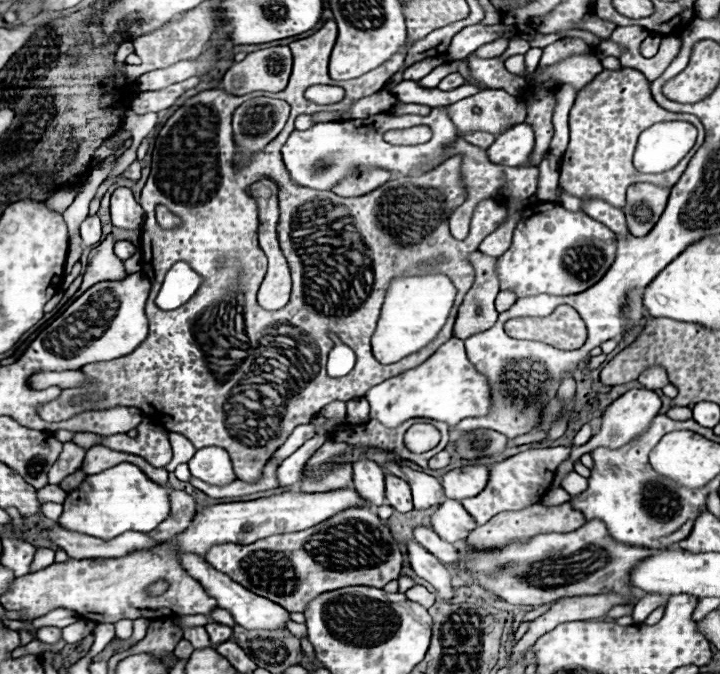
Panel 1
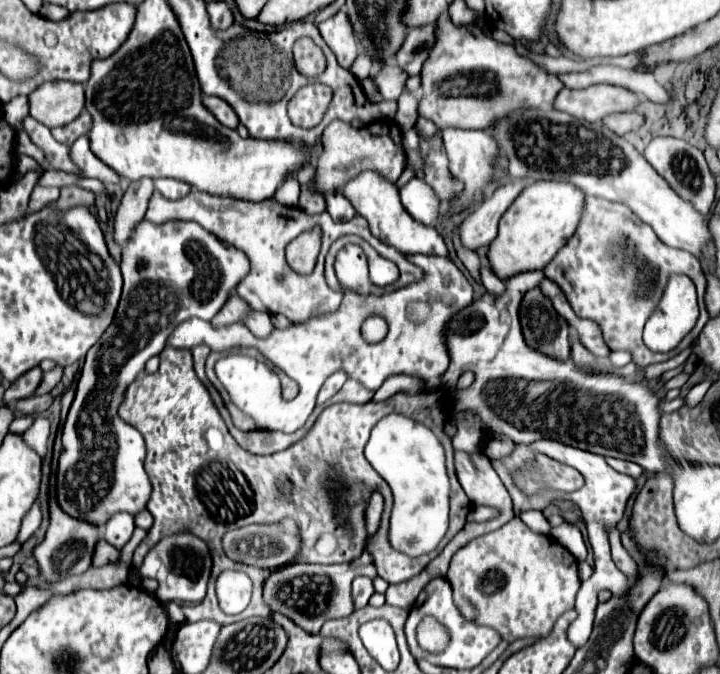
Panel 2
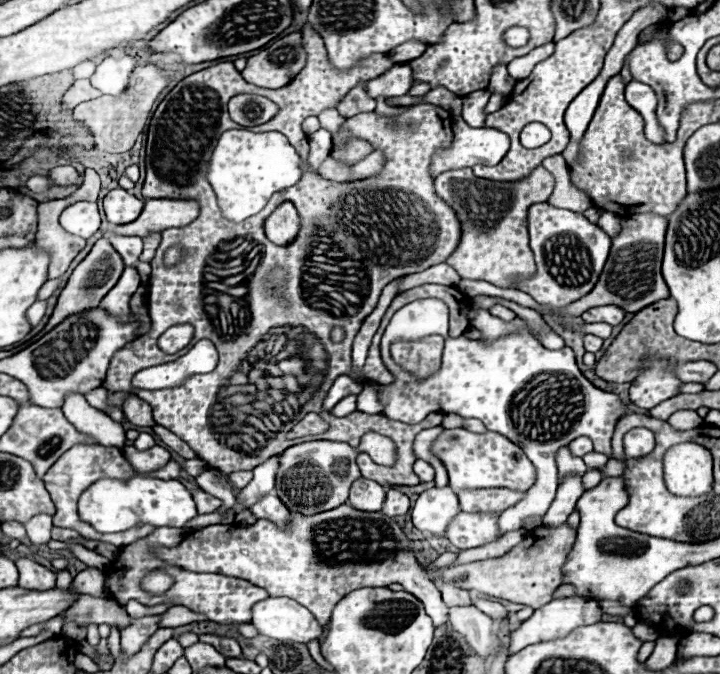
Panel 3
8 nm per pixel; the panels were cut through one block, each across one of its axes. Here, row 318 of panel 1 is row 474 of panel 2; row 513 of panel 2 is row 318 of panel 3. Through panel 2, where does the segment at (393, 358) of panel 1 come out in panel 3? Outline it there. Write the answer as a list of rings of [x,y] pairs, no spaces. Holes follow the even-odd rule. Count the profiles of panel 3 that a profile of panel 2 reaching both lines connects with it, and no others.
[[[438,298],[414,300],[392,316],[380,344],[382,362],[394,374],[394,382],[382,386],[378,392],[378,400],[384,406],[382,414],[406,424],[418,424],[430,412],[478,418],[488,430],[500,432],[518,444],[536,466],[538,478],[522,502],[500,514],[498,530],[500,534],[520,530],[522,520],[530,516],[542,518],[556,496],[556,450],[568,446],[578,436],[588,436],[594,442],[594,452],[610,454],[614,420],[626,410],[626,404],[622,404],[616,394],[594,388],[578,370],[570,348],[546,350],[528,332],[510,334],[494,344],[480,344],[480,340],[470,340],[466,336],[450,338],[448,332],[449,309]],[[434,334],[446,340],[442,366],[434,376],[418,382],[392,360],[390,346],[396,340],[410,342]]]

